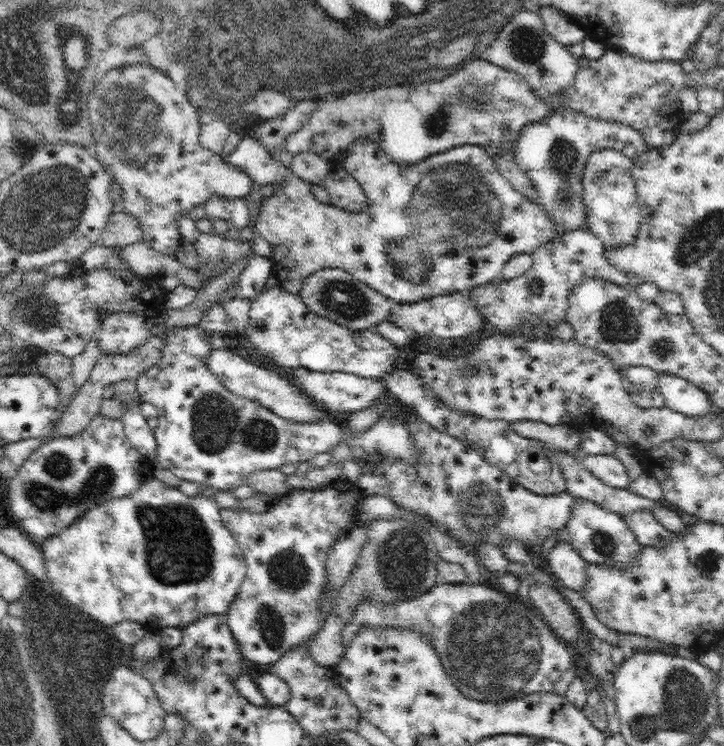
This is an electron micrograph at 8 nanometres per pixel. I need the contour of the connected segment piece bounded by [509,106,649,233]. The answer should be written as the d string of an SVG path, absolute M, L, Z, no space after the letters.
M568 106L558 107L542 120L529 123L514 146L509 148L515 162L526 172L538 191L538 199L534 202L554 219L558 233L586 225L586 207L582 203L582 172L588 164L588 158L594 152L606 148L614 148L633 161L649 151L646 142L634 128L623 126L618 121L586 117Z

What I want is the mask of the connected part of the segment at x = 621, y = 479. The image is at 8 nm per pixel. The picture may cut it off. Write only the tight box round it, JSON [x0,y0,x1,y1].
[582,454,629,489]

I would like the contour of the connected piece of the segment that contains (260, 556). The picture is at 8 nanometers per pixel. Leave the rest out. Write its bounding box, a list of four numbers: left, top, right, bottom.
[220,485,358,666]

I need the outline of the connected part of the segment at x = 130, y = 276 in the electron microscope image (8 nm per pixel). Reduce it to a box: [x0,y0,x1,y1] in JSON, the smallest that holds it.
[80,244,135,285]

